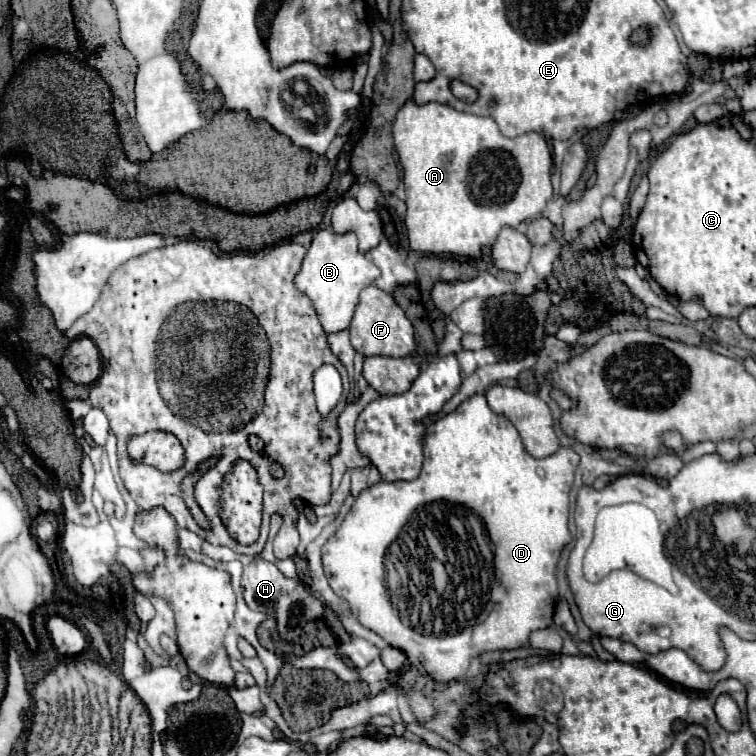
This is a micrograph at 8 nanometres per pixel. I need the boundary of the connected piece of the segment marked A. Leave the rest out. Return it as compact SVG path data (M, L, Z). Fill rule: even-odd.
M409 100L395 118L395 126L393 126L393 140L395 140L395 150L399 154L399 160L403 164L403 180L405 180L405 194L407 194L407 216L405 216L405 226L409 232L409 246L411 250L417 252L431 252L431 254L455 254L455 256L471 256L471 258L481 258L481 250L485 246L491 246L499 234L499 230L503 226L511 226L517 228L523 220L533 218L537 214L543 212L545 204L551 200L551 150L545 142L545 138L537 132L527 132L521 134L517 138L505 138L499 132L499 126L493 118L489 116L473 116L473 114L465 114L465 112L457 112L451 106L443 106L443 104L423 104L417 106L413 104L413 100Z

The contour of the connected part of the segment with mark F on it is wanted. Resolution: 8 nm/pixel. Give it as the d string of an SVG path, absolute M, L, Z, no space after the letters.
M375 284L361 290L359 304L355 308L355 316L349 326L351 332L351 344L353 348L363 356L391 356L401 358L415 350L415 336L413 336L413 324L401 310L401 306L393 300L391 294L379 290Z

